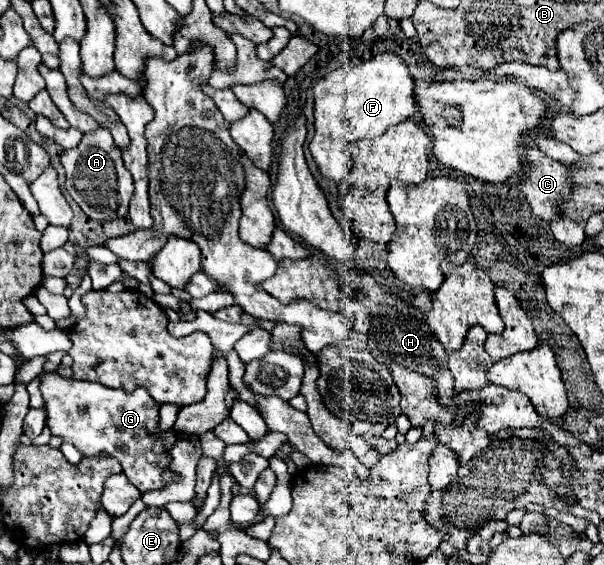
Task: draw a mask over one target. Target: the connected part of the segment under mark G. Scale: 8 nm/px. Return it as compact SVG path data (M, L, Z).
M58 371L40 373L40 393L48 413L52 435L60 435L72 443L82 455L112 455L120 461L122 471L142 493L158 489L174 479L174 473L164 471L168 453L154 455L152 445L158 437L158 409L156 401L136 389L136 393L120 393L120 389L108 389L104 385L66 379Z

